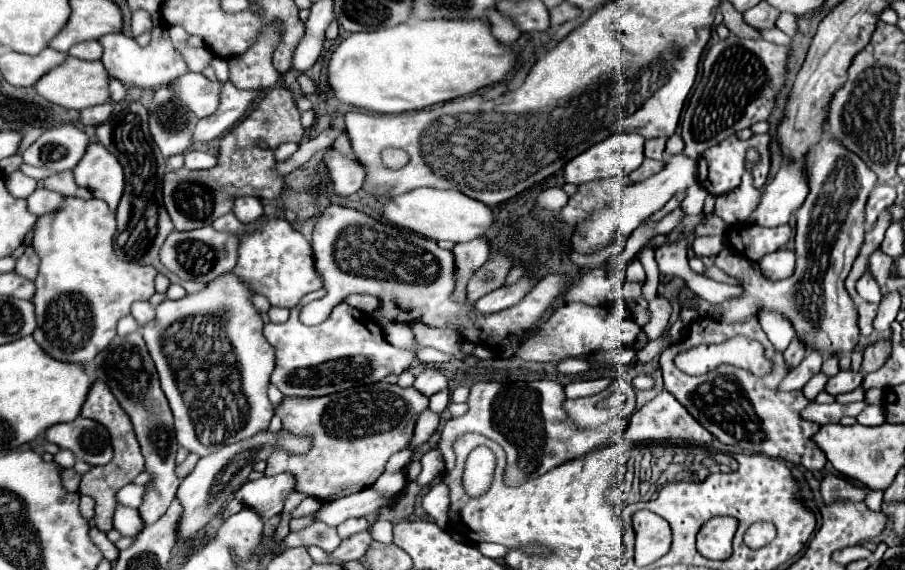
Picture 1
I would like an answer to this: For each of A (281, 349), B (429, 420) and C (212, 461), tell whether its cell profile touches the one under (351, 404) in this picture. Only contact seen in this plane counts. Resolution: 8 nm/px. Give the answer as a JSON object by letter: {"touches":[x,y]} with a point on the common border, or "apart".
{"A":{"touches":[323,395]},"B":{"touches":[415,426]},"C":{"touches":[294,435]}}

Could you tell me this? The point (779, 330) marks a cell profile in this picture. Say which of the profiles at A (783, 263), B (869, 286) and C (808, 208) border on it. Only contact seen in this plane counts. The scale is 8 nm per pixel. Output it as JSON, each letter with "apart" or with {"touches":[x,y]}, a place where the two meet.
{"A":"apart","B":"apart","C":{"touches":[783,317]}}

